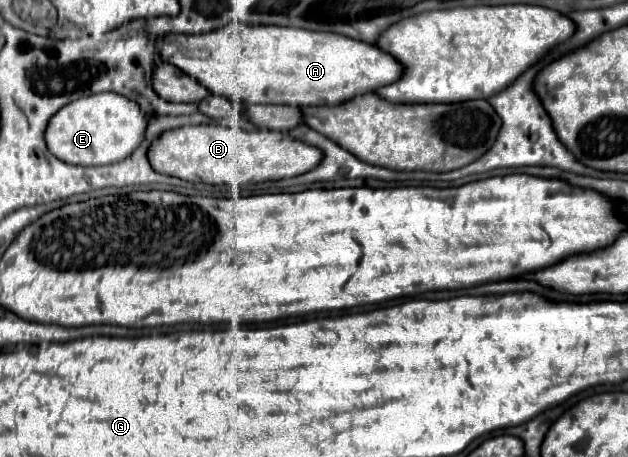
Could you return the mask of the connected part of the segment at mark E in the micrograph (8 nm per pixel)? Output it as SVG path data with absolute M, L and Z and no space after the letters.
M101 92L63 106L49 120L45 140L49 152L67 164L108 165L129 158L129 154L139 148L139 144L145 140L147 124L149 118L135 100L115 92Z

